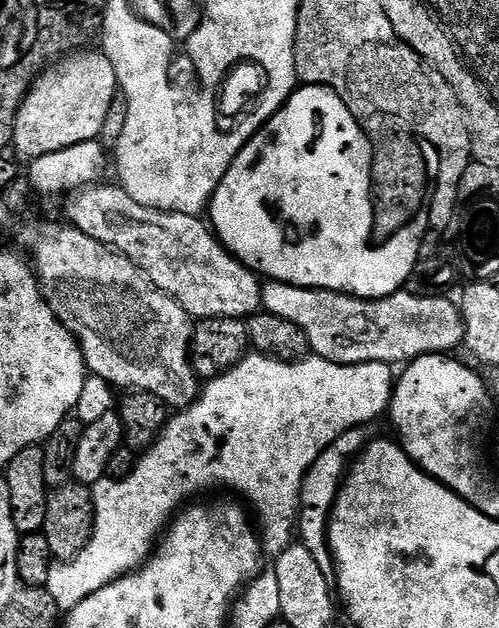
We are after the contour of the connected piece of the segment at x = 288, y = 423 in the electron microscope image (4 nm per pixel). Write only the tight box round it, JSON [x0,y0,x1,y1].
[44,354,395,610]

